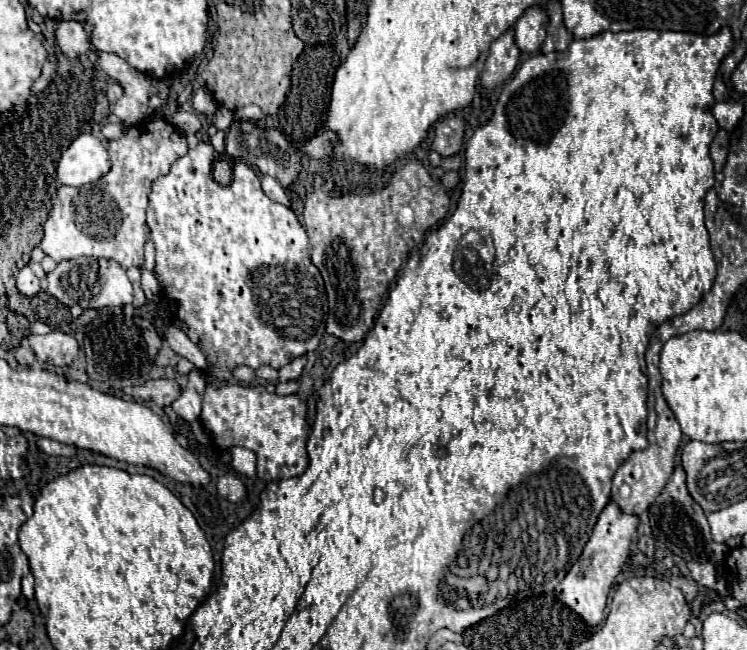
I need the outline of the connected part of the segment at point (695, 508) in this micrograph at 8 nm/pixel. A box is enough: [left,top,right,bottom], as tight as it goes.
[649,466,729,562]

